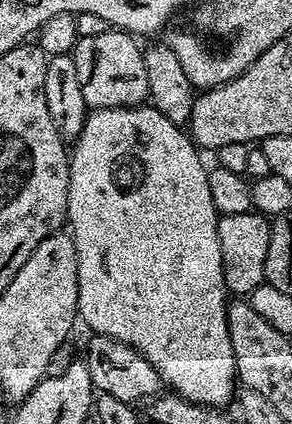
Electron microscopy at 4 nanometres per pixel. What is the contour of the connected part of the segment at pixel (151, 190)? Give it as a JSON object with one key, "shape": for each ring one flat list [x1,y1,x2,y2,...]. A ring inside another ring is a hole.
{"shape":[[139,105,136,107,100,107,91,110,84,121,84,129,80,129,78,138,73,140,72,150,69,152,70,157,70,184,68,185,68,209,66,210,66,218,68,220,68,234,76,245,76,261,78,262,78,314,81,322,86,322,89,329,96,335,107,335,116,341,120,341,124,345,128,345,132,349,136,349,136,353,140,353,148,361,148,365,152,365,158,371,158,378,163,384,166,383,171,392,176,393,181,399,186,399,189,403,201,403,217,407,225,408,226,402,233,400,236,395,236,372,234,370,234,354,232,353,232,341,228,337,228,325,226,324,226,308,228,306,228,292,226,282,224,281,224,269,222,268,222,258,220,257,220,241,218,240,218,220,220,218,216,205,212,205,212,192,208,189,208,170,207,164,202,164,203,156,200,154,199,148,195,147,193,139,179,124,168,121,168,117,164,117,164,113,160,113,156,108,149,105]]}

